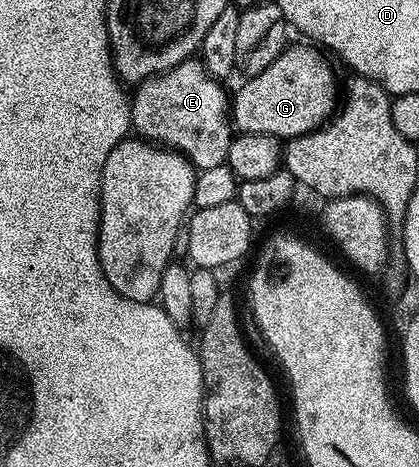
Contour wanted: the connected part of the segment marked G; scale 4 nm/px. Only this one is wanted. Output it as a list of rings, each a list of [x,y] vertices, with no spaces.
[[[287,48],[285,51],[281,52],[277,59],[271,63],[270,66],[264,71],[260,71],[259,74],[254,76],[247,76],[245,78],[246,82],[243,83],[242,86],[239,87],[235,93],[232,93],[232,104],[229,106],[228,113],[232,118],[232,125],[238,133],[268,133],[271,137],[276,137],[279,139],[289,139],[292,137],[299,137],[304,133],[310,133],[311,130],[319,128],[326,124],[327,121],[331,120],[333,109],[335,110],[336,101],[334,105],[334,75],[330,71],[326,61],[324,58],[320,57],[314,50],[312,49],[291,49]]]

